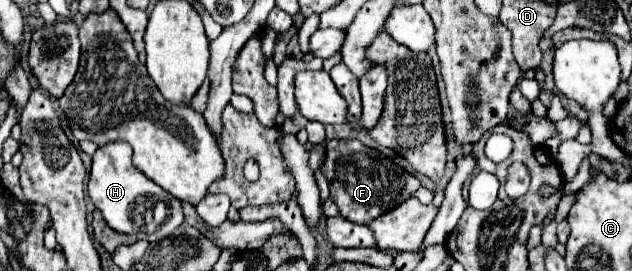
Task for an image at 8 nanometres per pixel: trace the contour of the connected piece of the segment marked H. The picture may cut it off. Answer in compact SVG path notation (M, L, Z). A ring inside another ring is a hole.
M112 141L108 145L102 145L96 149L92 157L92 171L88 181L88 195L92 203L100 209L106 223L124 235L134 235L136 239L144 241L160 241L160 237L166 237L176 229L182 221L182 203L176 201L170 193L164 193L156 183L148 181L134 165L132 165L132 147L126 141ZM156 203L164 203L168 209L166 219L160 225L154 225L154 207Z

